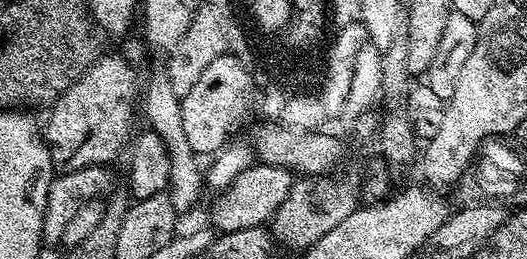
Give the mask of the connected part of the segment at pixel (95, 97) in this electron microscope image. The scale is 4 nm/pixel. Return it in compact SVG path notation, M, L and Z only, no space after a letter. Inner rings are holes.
M102 55L51 105L45 124L43 120L43 139L54 173L111 165L130 143L133 107L138 104L139 88L137 92L137 76L132 66L121 56Z

